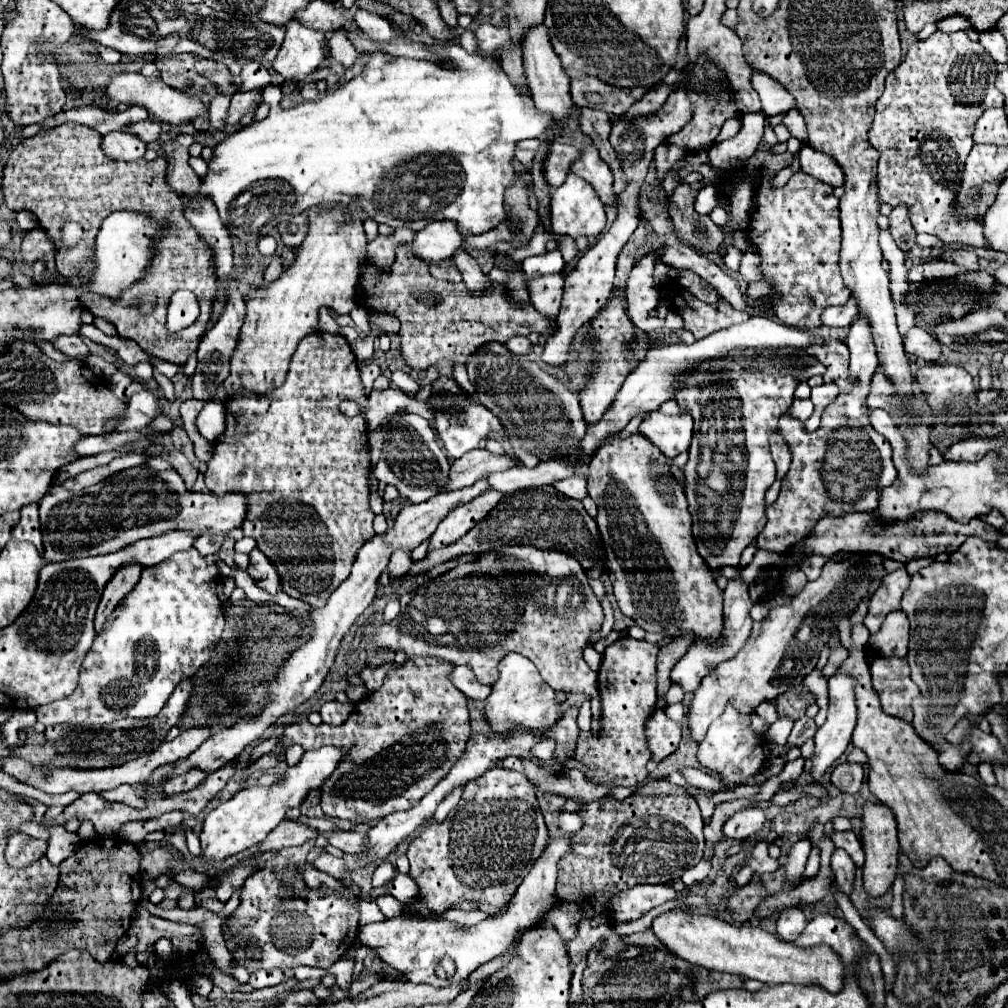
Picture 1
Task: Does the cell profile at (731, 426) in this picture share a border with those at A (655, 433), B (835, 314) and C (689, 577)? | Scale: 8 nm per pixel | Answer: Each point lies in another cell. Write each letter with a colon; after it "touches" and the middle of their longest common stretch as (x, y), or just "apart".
A: touches (692, 427)
B: apart
C: touches (691, 529)

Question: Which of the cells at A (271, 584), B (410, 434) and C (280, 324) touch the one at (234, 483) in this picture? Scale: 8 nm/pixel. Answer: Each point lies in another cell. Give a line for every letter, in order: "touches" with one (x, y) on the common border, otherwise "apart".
A: touches (274, 566)
B: touches (367, 440)
C: touches (285, 375)

